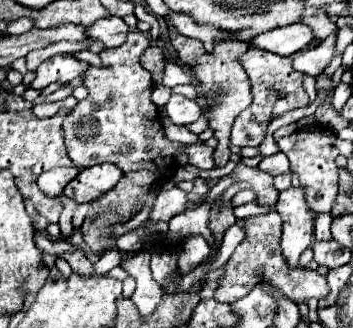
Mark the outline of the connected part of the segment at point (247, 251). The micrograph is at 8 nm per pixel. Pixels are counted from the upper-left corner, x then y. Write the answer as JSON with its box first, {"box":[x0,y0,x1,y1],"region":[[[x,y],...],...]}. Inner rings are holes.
{"box":[213,210,329,304],"region":[[[277,210],[247,218],[243,230],[245,230],[245,240],[235,248],[233,256],[227,260],[213,300],[233,304],[233,300],[249,294],[249,290],[257,286],[257,270],[261,270],[261,280],[277,286],[287,298],[291,298],[291,294],[293,294],[293,300],[297,304],[307,302],[309,298],[323,298],[329,292],[327,280],[317,270],[309,270],[303,266],[289,268],[289,264],[285,264],[285,258],[283,258],[283,252],[279,246],[279,242],[281,242],[281,218],[279,218]]]}

